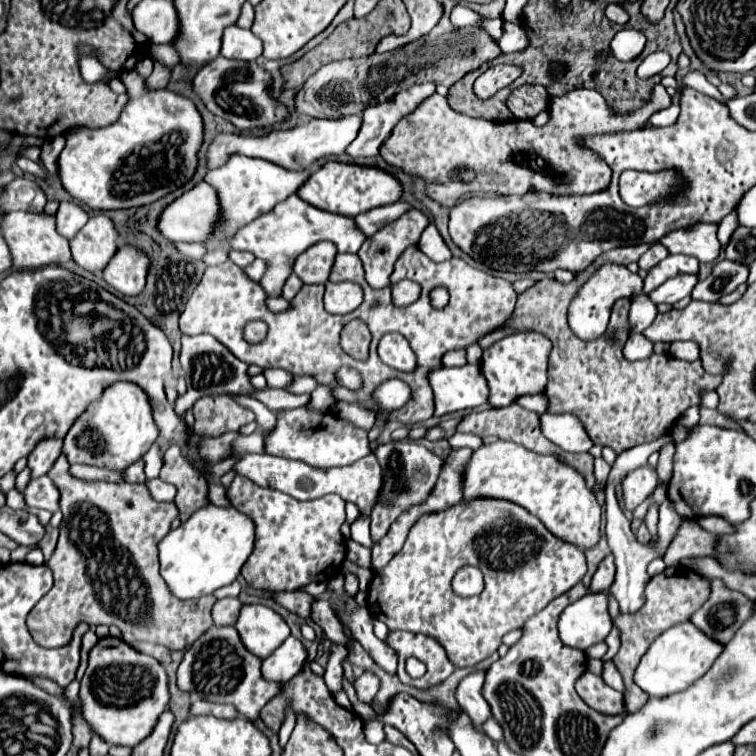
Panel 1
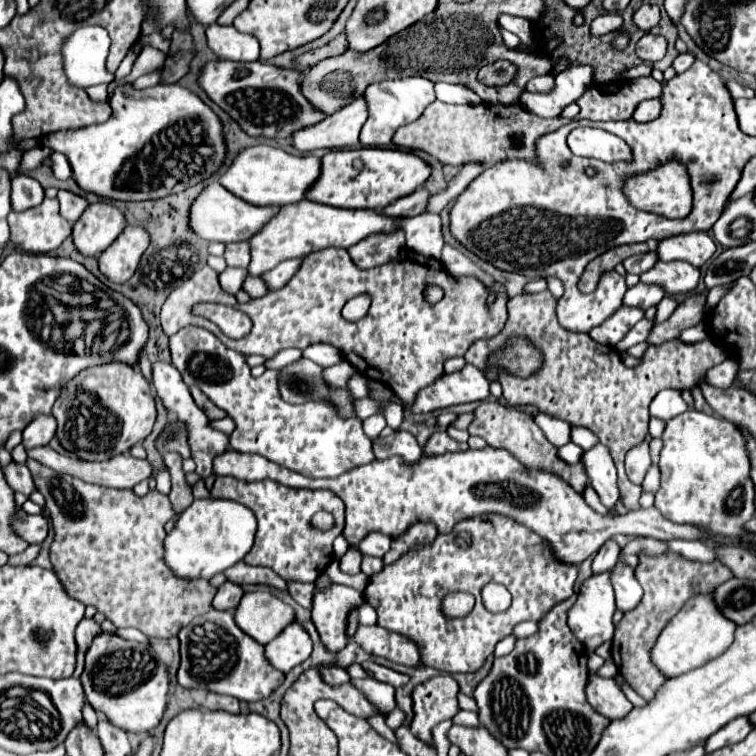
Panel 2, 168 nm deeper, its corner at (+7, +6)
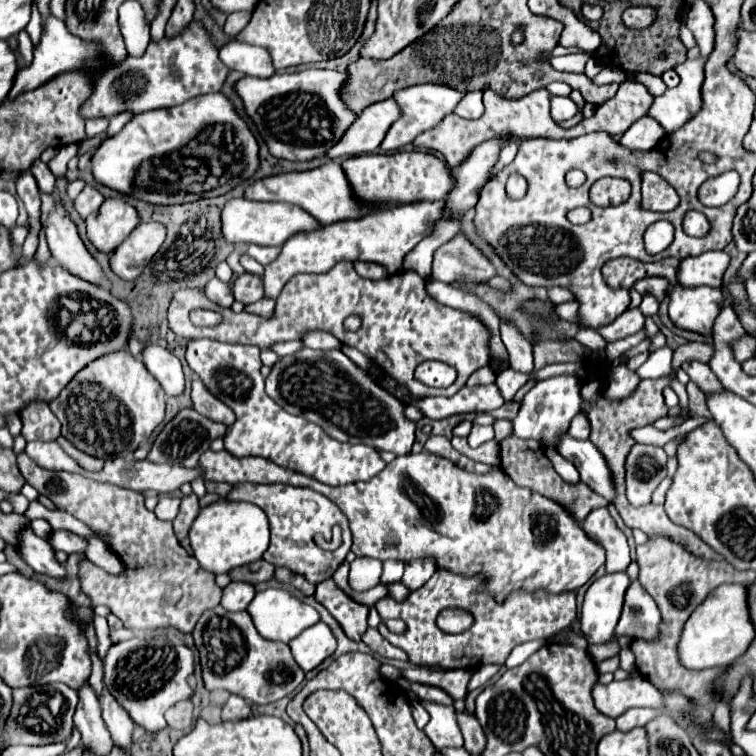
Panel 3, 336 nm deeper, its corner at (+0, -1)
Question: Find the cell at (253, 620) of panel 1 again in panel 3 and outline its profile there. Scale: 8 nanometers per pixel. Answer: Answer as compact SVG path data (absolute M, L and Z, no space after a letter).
M282 588L258 592L248 606L256 630L266 640L290 642L302 630L316 624L320 614Z

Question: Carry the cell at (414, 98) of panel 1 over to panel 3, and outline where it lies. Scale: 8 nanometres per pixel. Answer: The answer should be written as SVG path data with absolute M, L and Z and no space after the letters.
M420 84L420 86L412 86L412 88L404 88L404 92L396 92L394 100L398 100L404 116L400 116L400 120L396 124L392 124L392 128L388 130L388 136L384 138L384 142L380 144L382 152L394 152L400 150L408 144L414 142L416 136L420 136L426 130L436 128L444 116L452 114L456 104L466 96L466 92L460 92L456 88L450 86L442 86L442 84Z

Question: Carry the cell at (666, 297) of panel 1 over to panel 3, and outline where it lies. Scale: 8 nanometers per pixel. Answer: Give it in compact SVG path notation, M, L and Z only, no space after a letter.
M638 308L634 310L626 310L622 316L618 316L614 322L596 328L596 332L606 340L606 342L616 342L622 340L626 336L636 334L638 330L644 328L644 316Z

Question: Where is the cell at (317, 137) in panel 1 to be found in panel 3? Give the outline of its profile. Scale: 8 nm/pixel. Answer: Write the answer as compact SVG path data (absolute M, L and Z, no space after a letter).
M394 98L368 106L356 118L352 128L348 128L348 132L344 134L344 140L340 140L340 144L336 144L328 152L328 156L340 158L340 156L360 156L360 154L374 152L382 144L388 128L400 116L402 116L402 110Z

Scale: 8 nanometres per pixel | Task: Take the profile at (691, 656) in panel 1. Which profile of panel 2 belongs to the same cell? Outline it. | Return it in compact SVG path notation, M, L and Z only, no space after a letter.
M701 595L689 599L683 609L663 627L661 635L657 637L653 649L651 649L651 663L667 677L679 677L683 673L689 673L697 667L703 667L711 659L725 653L725 649L733 643L735 625L721 617L717 613L717 607L713 605L711 595Z

